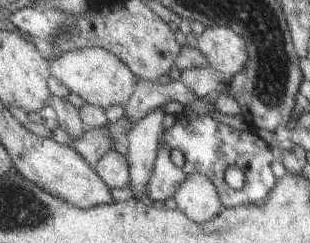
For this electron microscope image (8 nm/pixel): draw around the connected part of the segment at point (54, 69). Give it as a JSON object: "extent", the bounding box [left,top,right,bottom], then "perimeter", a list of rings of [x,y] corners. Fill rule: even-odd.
{"extent":[49,46,135,109],"perimeter":[[[98,46],[62,52],[49,61],[49,75],[58,80],[69,93],[78,95],[86,104],[103,109],[108,105],[122,107],[132,93],[135,77],[118,57]]]}

